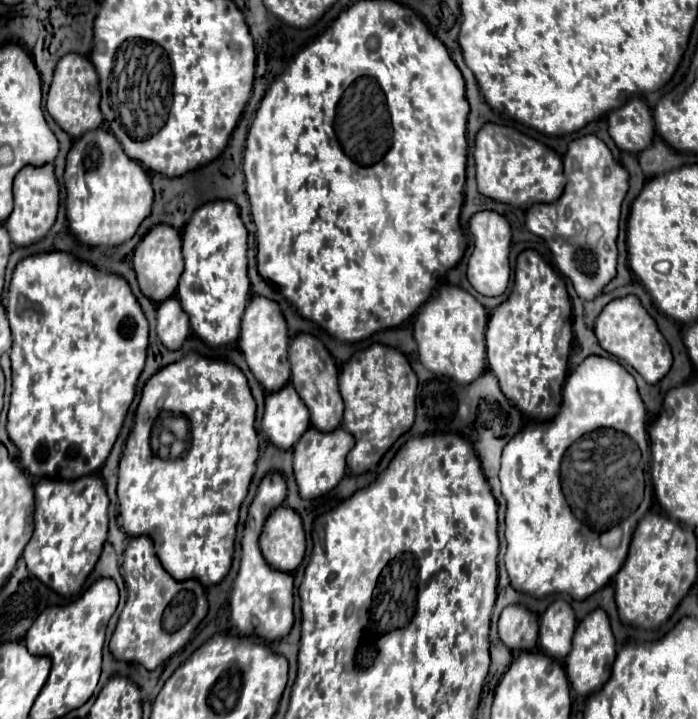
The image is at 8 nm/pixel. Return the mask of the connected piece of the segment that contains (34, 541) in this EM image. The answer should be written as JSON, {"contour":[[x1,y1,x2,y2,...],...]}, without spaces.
{"contour":[[98,475,76,481,42,479,36,487,34,533,22,557,28,571,58,595,76,595,92,573,108,537,108,495]]}

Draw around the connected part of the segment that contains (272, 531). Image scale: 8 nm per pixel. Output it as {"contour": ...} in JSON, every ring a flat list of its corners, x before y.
{"contour":[[286,505,274,509,262,529,260,549,268,565,272,565,274,569,286,573,296,571,306,553,300,515]]}

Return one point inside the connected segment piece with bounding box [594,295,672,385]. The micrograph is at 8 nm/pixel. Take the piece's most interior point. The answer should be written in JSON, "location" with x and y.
{"location":[624,329]}

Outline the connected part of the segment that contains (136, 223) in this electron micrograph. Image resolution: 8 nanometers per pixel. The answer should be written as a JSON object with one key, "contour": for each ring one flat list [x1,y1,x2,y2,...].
{"contour":[[106,129,88,131,74,141,68,153,64,183,70,231,88,247,118,247,126,243,152,211,154,191,148,171,122,151,122,145]]}

